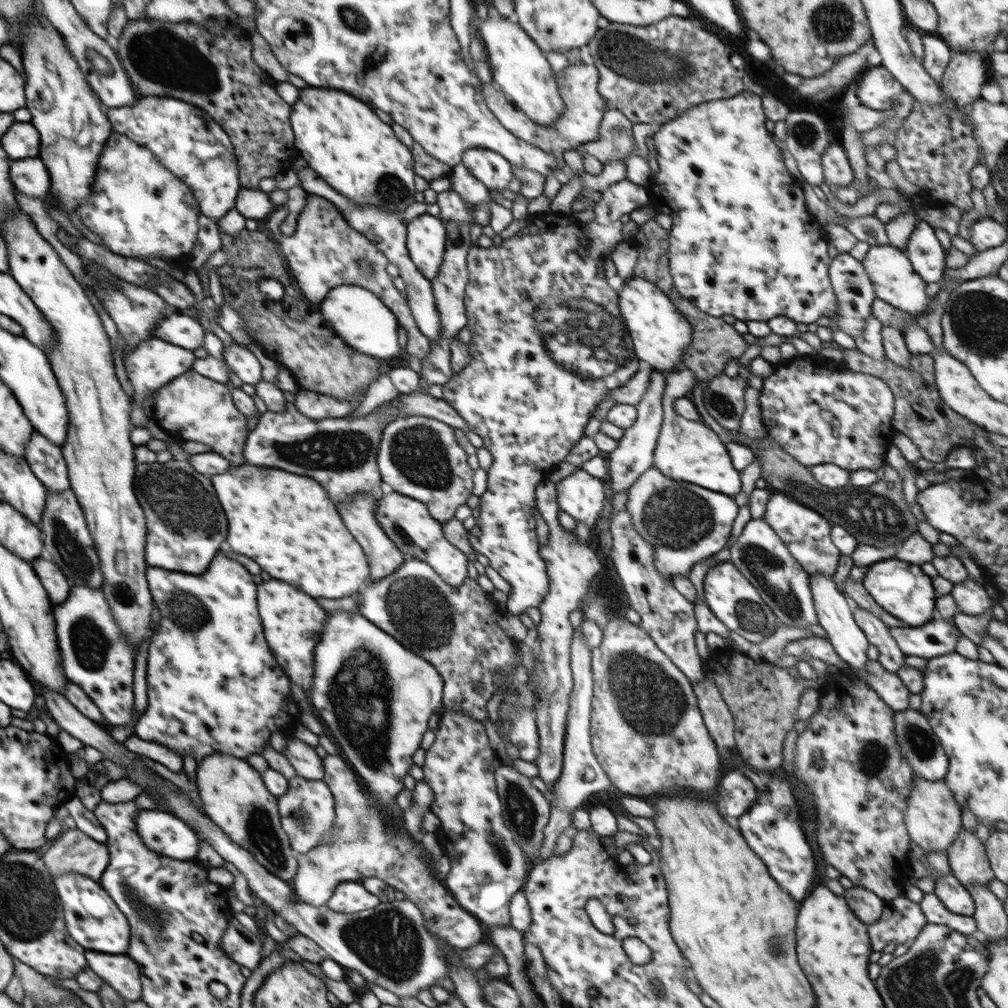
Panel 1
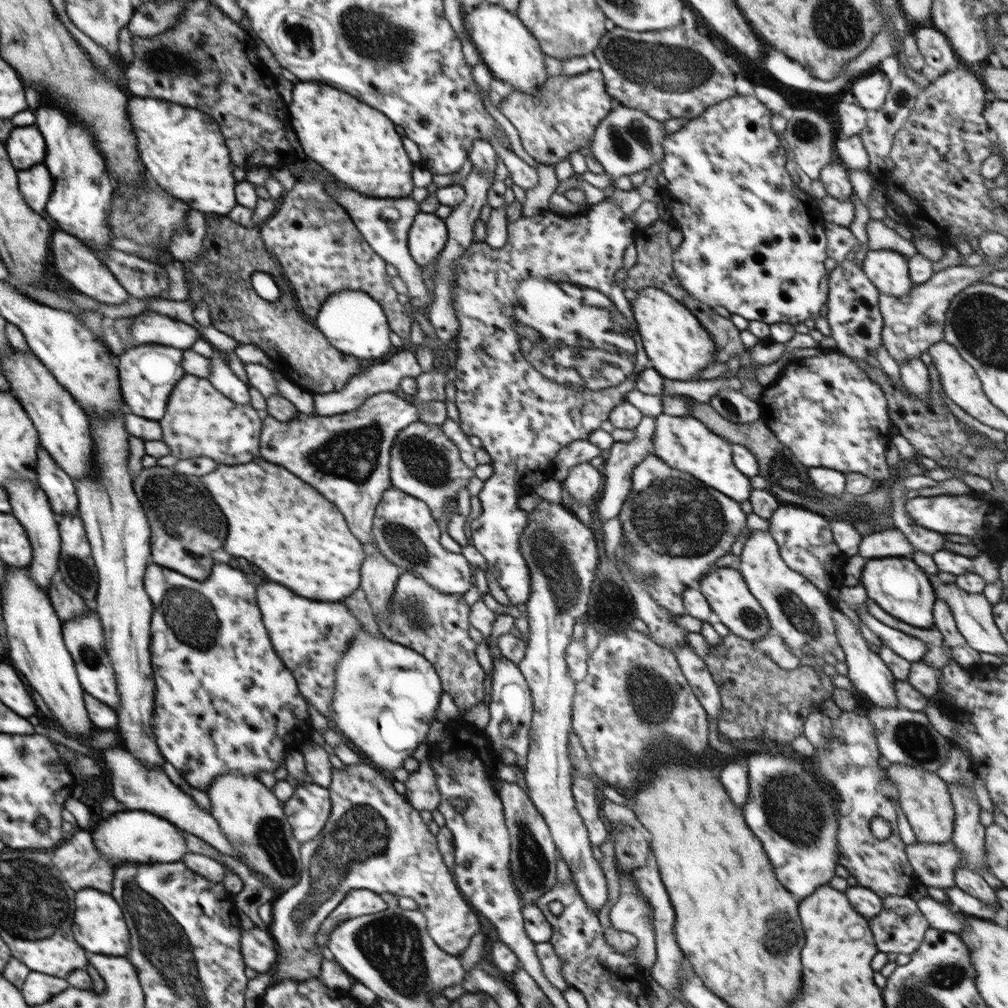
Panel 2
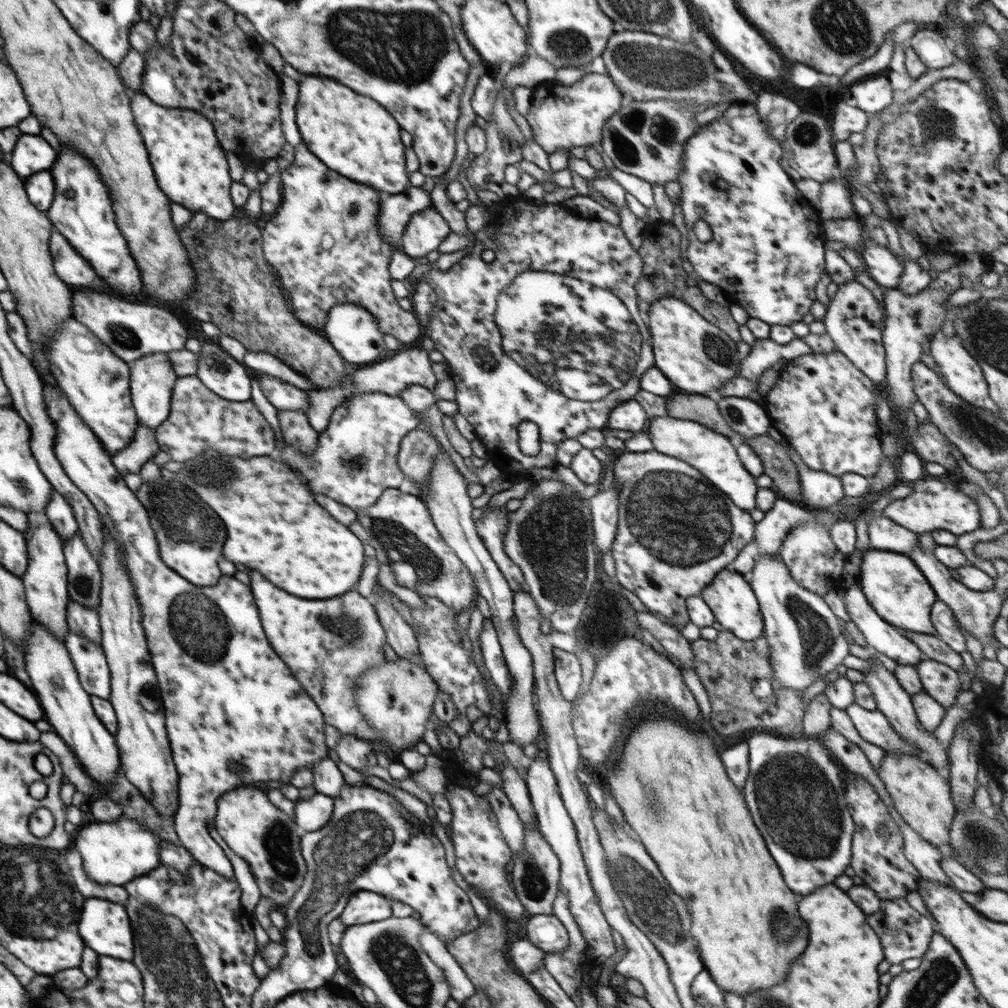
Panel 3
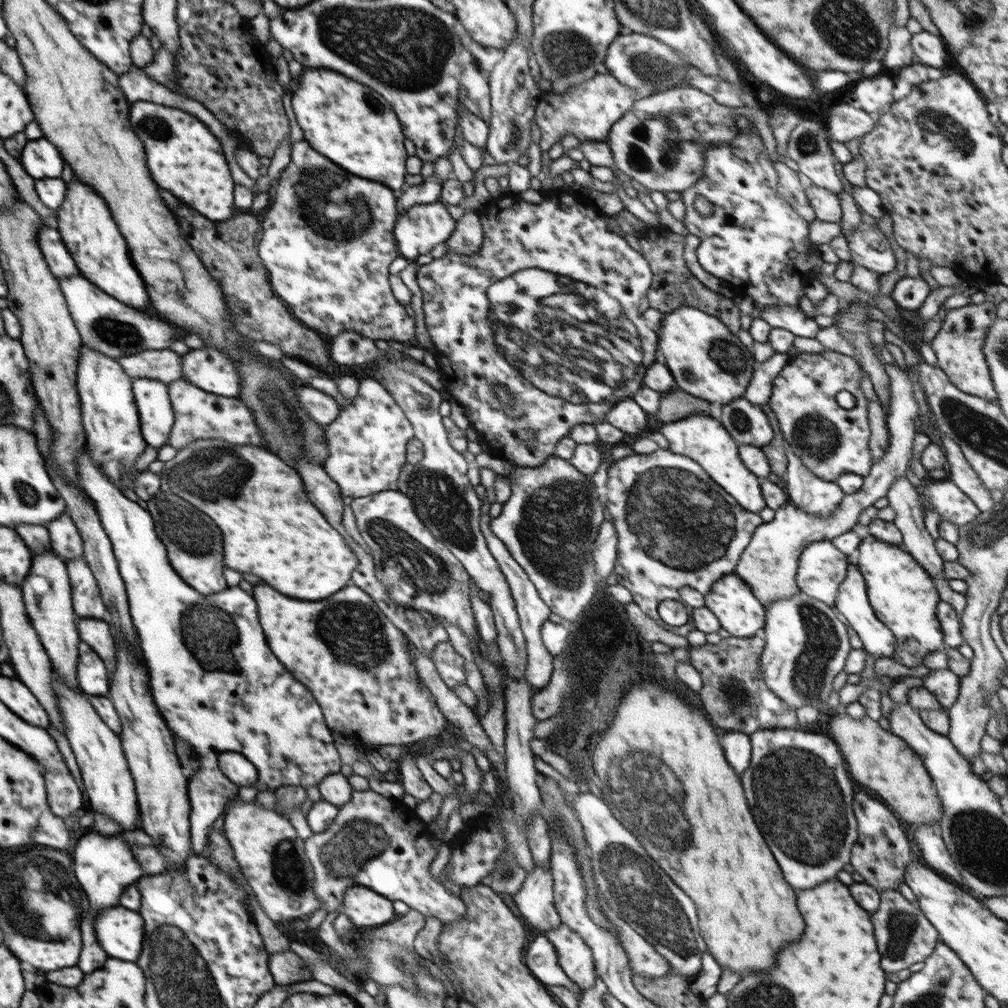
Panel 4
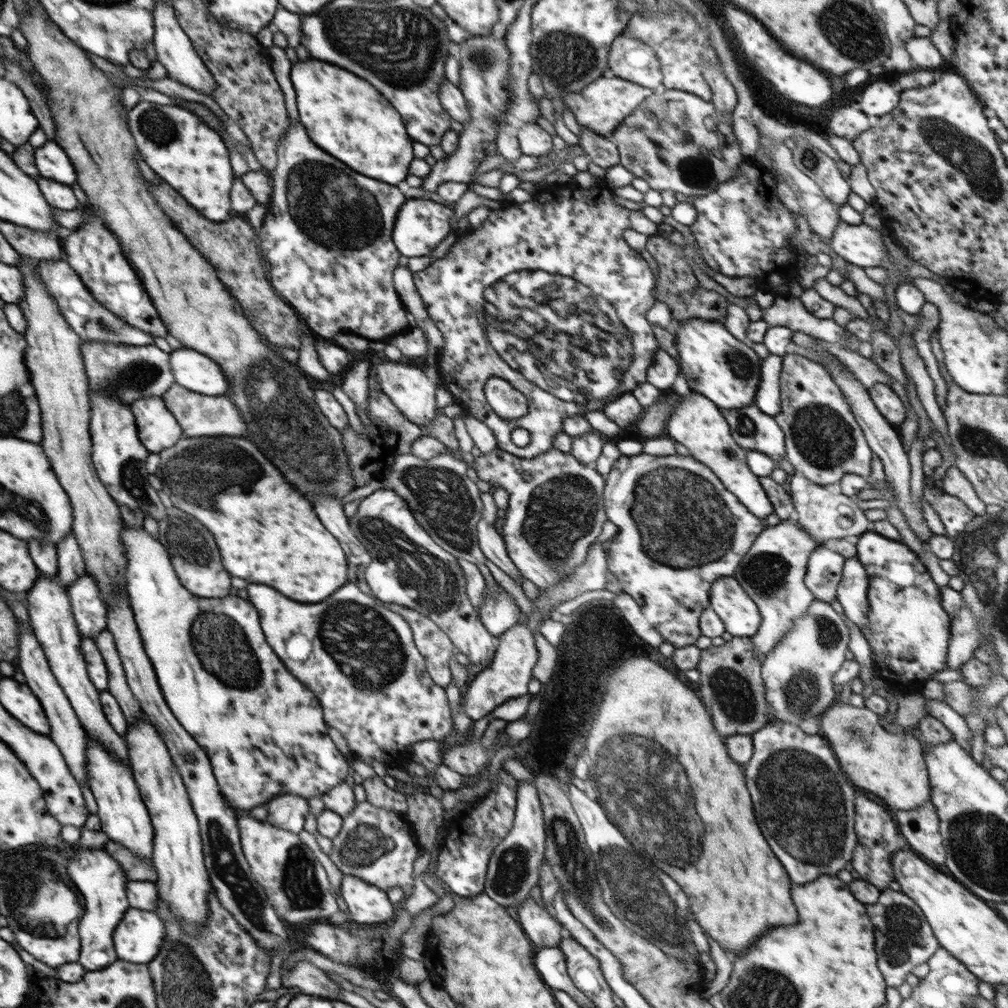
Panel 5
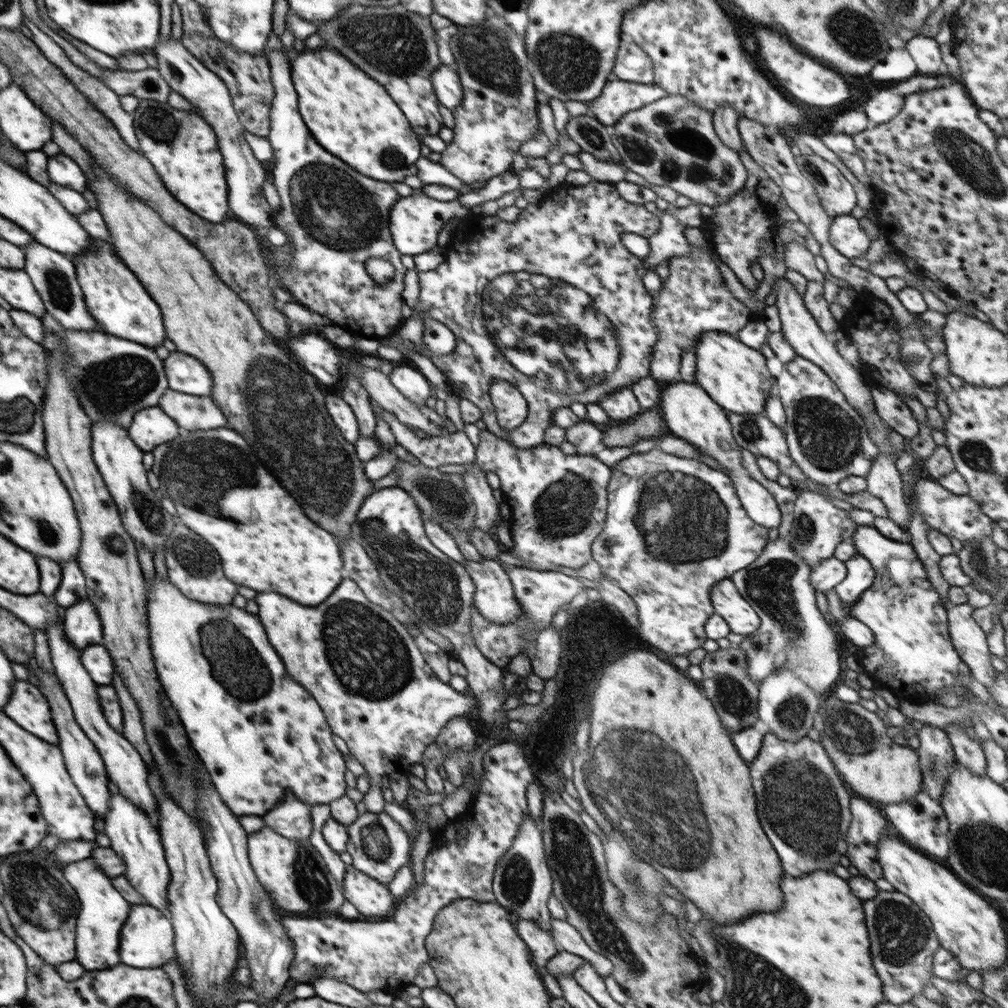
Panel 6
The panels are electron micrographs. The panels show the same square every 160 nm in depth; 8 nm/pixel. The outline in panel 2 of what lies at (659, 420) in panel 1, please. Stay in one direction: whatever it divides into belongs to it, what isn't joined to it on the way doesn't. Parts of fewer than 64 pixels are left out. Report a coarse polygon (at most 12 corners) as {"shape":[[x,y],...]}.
{"shape":[[642,416],[634,440],[615,441],[594,506],[601,522],[619,516],[632,472],[649,453],[654,417]]}

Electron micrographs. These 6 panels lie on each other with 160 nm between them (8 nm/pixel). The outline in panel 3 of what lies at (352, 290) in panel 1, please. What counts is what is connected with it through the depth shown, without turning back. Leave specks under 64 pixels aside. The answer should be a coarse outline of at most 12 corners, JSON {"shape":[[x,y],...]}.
{"shape":[[361,305],[329,310],[323,330],[347,364],[386,350],[377,320]]}

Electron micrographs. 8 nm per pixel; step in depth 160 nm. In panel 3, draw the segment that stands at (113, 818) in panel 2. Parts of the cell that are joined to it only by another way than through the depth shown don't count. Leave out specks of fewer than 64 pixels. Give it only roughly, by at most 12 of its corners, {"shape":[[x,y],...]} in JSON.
{"shape":[[137,820],[82,825],[84,872],[125,886],[160,865],[164,839]]}

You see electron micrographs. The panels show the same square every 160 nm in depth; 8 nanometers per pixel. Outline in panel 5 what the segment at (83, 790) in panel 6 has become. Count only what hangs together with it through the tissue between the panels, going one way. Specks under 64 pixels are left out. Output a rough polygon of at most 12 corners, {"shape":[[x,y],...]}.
{"shape":[[19,624],[16,668],[42,703],[80,786],[88,787],[87,734],[32,628]]}

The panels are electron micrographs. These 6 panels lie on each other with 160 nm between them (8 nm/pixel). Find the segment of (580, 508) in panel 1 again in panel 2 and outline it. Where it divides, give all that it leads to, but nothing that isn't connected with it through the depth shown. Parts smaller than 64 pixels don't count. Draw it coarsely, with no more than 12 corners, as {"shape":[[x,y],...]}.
{"shape":[[590,461],[561,482],[578,501],[597,504],[603,474]]}

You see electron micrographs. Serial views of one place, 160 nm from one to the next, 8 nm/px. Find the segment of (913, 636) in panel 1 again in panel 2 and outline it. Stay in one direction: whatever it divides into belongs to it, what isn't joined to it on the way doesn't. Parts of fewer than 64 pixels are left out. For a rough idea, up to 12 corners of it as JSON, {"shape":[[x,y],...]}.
{"shape":[[864,604],[859,618],[880,638],[884,646],[918,662],[927,646],[876,620]]}

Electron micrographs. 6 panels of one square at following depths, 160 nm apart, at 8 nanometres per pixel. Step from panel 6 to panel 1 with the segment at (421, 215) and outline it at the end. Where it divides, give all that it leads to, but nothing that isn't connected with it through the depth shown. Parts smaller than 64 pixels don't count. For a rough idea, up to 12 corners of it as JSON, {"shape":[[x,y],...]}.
{"shape":[[428,213],[407,224],[412,262],[430,281],[443,263],[445,222]]}

